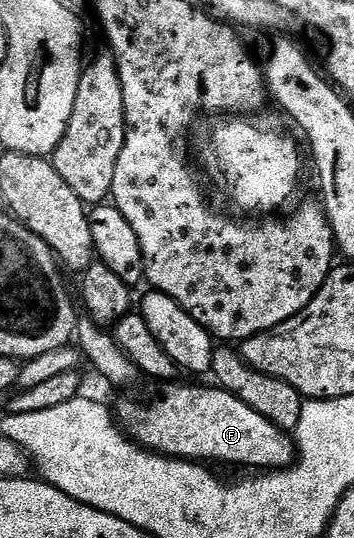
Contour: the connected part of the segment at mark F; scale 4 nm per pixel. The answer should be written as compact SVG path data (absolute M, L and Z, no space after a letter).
M164 382L145 400L124 396L114 404L114 415L120 431L129 440L169 458L208 462L221 460L224 464L241 464L252 470L287 468L296 458L293 437L274 422L262 418L258 410L250 410L246 402L219 386L203 388L200 384Z

